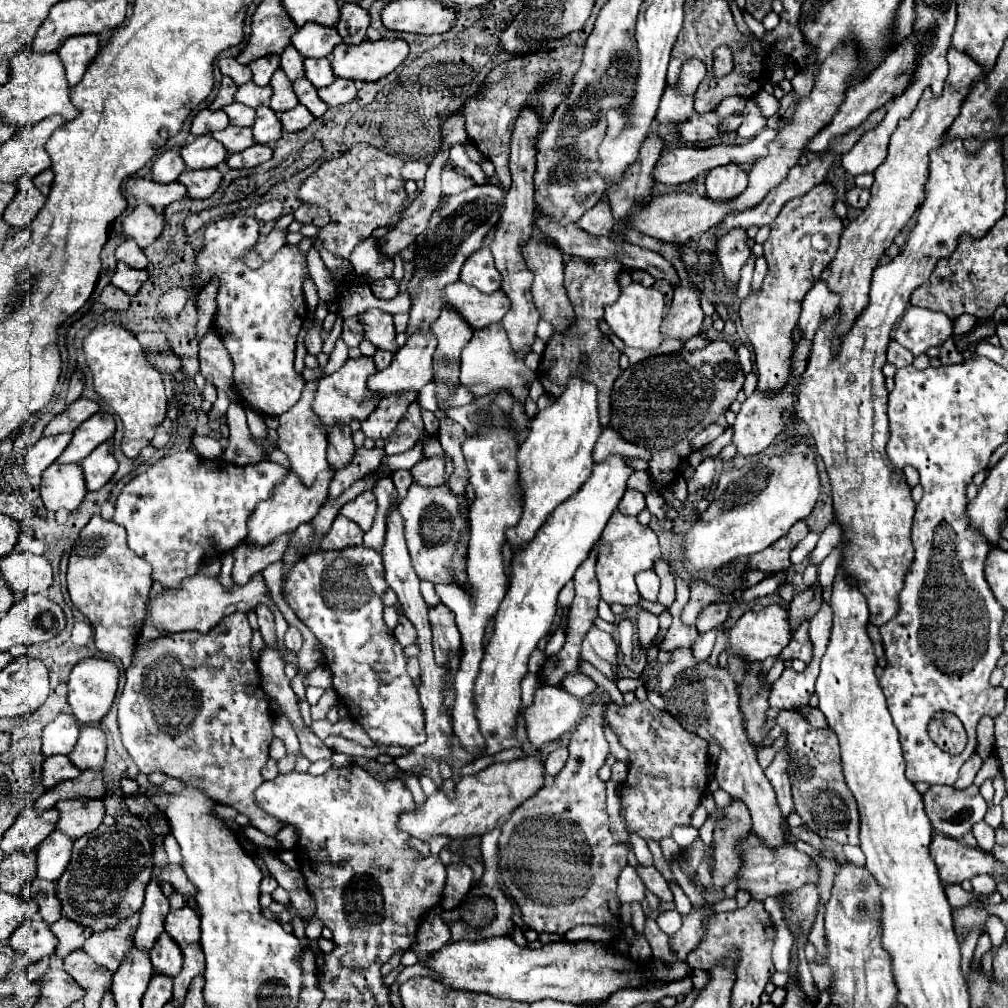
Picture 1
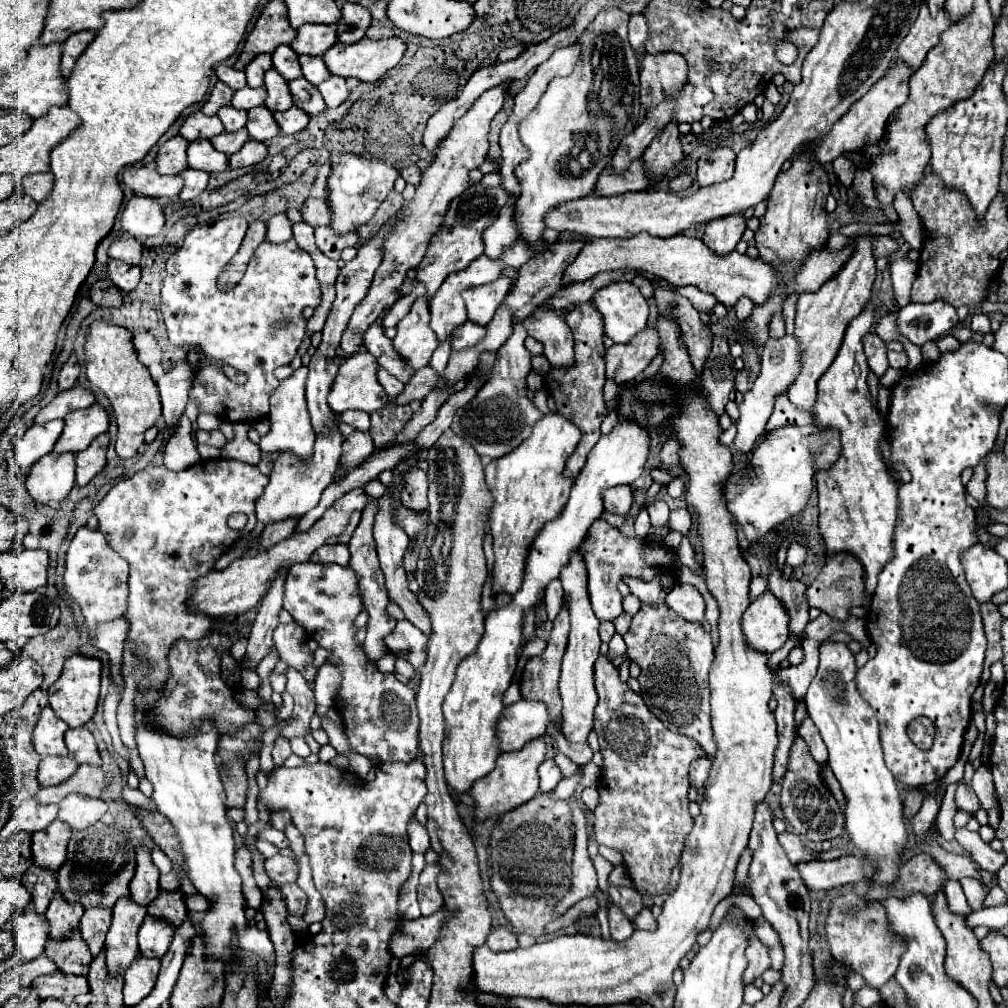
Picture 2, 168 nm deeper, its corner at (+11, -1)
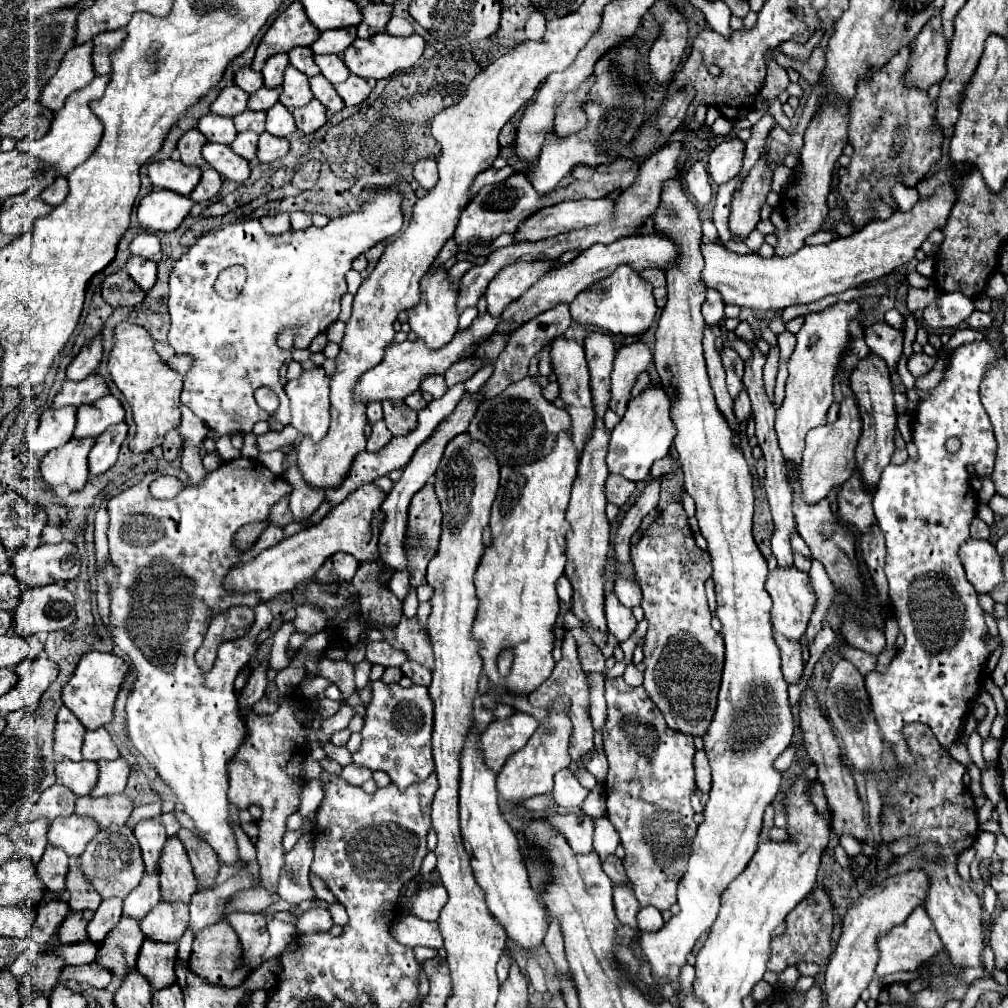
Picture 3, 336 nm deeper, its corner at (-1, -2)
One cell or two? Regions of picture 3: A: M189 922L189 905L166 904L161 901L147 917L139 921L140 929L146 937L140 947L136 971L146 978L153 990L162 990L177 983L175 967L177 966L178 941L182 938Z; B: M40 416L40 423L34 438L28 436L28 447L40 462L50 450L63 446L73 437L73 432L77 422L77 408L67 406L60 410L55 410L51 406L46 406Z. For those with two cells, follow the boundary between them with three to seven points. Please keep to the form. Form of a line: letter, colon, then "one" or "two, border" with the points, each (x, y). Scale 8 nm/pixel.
A: two, border (146, 939), (163, 943), (172, 941), (177, 943)
B: one

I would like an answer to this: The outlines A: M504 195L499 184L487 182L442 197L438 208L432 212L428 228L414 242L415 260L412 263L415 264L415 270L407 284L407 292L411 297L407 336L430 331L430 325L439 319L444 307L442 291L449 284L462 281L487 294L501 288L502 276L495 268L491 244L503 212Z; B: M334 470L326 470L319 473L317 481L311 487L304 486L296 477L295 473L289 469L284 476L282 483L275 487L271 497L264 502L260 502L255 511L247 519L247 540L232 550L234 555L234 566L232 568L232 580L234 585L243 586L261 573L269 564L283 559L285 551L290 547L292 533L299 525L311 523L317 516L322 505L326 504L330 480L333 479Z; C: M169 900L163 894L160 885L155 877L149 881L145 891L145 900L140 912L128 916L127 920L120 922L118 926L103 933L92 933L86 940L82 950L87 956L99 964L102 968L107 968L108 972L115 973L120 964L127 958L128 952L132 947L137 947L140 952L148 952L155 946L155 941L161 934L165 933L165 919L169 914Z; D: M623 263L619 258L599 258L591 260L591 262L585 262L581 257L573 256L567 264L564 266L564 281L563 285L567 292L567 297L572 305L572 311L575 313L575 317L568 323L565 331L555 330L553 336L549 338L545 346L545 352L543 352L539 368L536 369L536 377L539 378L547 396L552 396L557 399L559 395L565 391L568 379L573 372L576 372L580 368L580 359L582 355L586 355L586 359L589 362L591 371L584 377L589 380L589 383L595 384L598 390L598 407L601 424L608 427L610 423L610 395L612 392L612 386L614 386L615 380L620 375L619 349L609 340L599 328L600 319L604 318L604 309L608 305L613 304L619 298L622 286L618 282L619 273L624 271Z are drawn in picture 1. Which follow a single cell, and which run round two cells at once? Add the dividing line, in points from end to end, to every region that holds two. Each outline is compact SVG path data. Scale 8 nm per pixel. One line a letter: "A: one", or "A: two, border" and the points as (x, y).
A: two, border (494, 228), (483, 237), (478, 249), (462, 264), (459, 273), (460, 280)
B: two, border (291, 533), (278, 535), (262, 546), (248, 546), (243, 543)
C: two, border (140, 912), (139, 923), (133, 934), (134, 946)
D: one

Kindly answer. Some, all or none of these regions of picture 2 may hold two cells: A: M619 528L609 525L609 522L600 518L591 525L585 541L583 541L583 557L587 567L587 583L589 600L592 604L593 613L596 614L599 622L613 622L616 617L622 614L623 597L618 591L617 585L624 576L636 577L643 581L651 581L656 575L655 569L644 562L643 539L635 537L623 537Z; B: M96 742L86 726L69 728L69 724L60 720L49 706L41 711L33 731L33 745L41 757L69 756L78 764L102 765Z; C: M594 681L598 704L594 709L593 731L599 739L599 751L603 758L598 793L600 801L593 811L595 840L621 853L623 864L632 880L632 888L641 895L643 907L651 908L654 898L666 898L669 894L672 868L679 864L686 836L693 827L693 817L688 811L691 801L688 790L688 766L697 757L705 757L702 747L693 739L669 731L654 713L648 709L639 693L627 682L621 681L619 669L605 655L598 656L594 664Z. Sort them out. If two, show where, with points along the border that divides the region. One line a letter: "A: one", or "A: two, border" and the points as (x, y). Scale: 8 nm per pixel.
A: one
B: two, border (68, 727), (64, 733), (64, 743), (69, 755)
C: one

